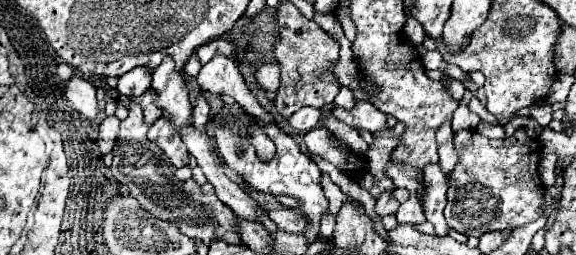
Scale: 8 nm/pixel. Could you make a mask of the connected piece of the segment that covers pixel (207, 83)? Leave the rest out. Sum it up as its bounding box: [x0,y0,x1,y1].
[196,56,276,126]

